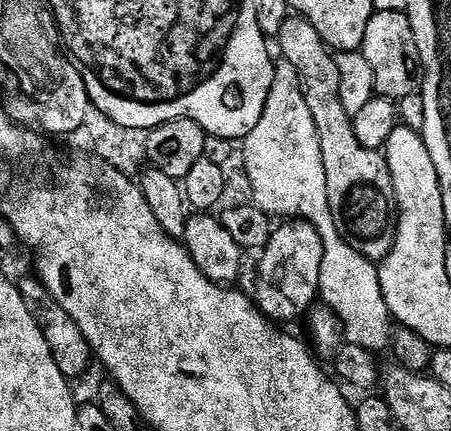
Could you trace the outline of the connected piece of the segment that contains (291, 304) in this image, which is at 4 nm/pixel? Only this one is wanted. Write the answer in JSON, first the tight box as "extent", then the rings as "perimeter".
{"extent":[252,220,324,323],"perimeter":[[[287,220],[273,230],[258,261],[258,286],[252,292],[258,310],[275,323],[305,318],[320,297],[320,263],[324,263],[324,243],[307,221]]]}

